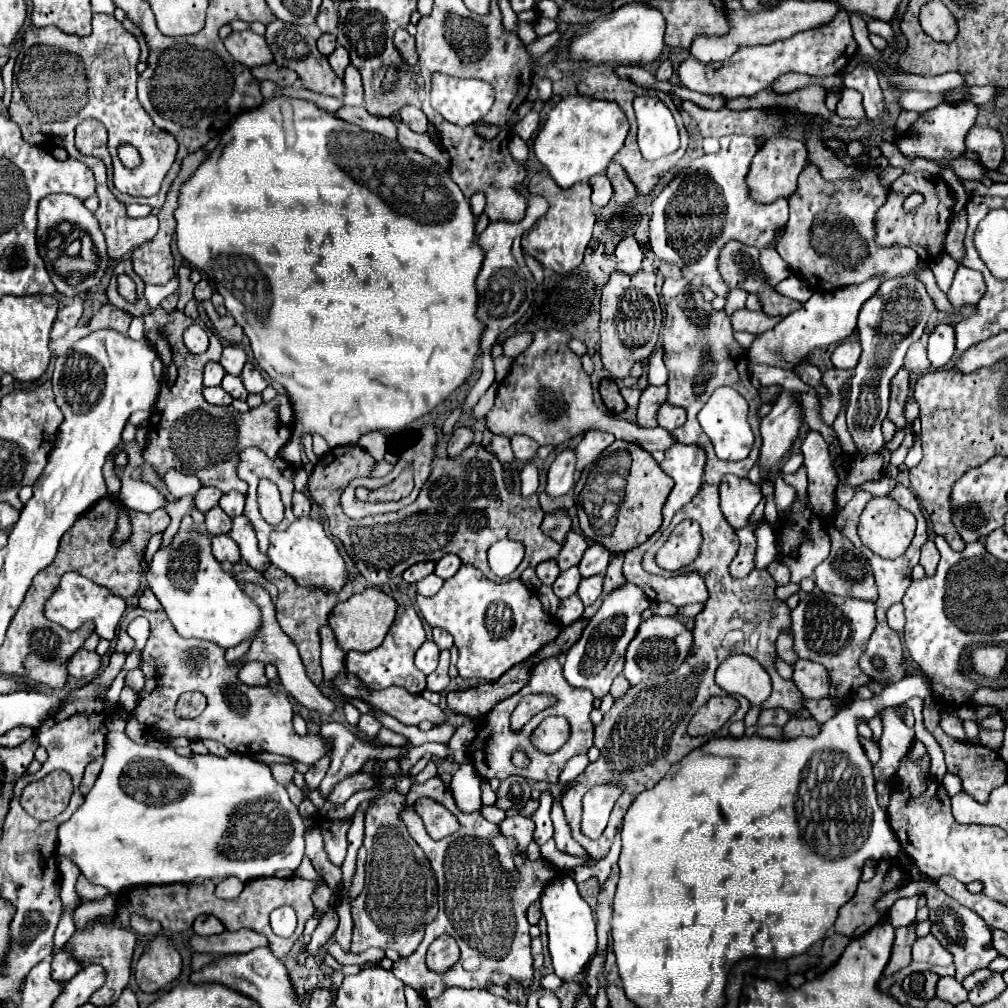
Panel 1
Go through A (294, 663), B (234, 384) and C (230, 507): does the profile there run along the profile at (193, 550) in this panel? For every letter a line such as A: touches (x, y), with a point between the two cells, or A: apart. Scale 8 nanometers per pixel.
A: touches (259, 608)
B: apart
C: apart

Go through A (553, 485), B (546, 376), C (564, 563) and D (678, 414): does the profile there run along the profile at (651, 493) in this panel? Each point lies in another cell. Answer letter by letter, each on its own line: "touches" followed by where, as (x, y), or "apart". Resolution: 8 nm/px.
A: touches (575, 482)
B: touches (635, 444)
C: touches (584, 536)
D: apart

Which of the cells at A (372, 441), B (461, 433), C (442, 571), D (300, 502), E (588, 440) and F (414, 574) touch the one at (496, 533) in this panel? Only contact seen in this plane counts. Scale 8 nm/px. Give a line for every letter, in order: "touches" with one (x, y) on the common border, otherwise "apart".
A: touches (367, 452)
B: touches (460, 452)
C: touches (448, 554)
D: touches (308, 495)
E: apart
F: touches (419, 562)

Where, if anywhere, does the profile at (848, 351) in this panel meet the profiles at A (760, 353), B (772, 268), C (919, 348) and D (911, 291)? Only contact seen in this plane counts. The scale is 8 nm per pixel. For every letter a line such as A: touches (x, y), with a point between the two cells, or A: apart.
A: touches (844, 340)
B: apart
C: apart
D: touches (860, 352)

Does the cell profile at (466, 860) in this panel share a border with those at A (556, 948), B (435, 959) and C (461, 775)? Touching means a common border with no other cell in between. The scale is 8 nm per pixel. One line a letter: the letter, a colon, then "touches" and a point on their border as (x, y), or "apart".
A: touches (550, 882)
B: touches (449, 965)
C: touches (457, 805)

